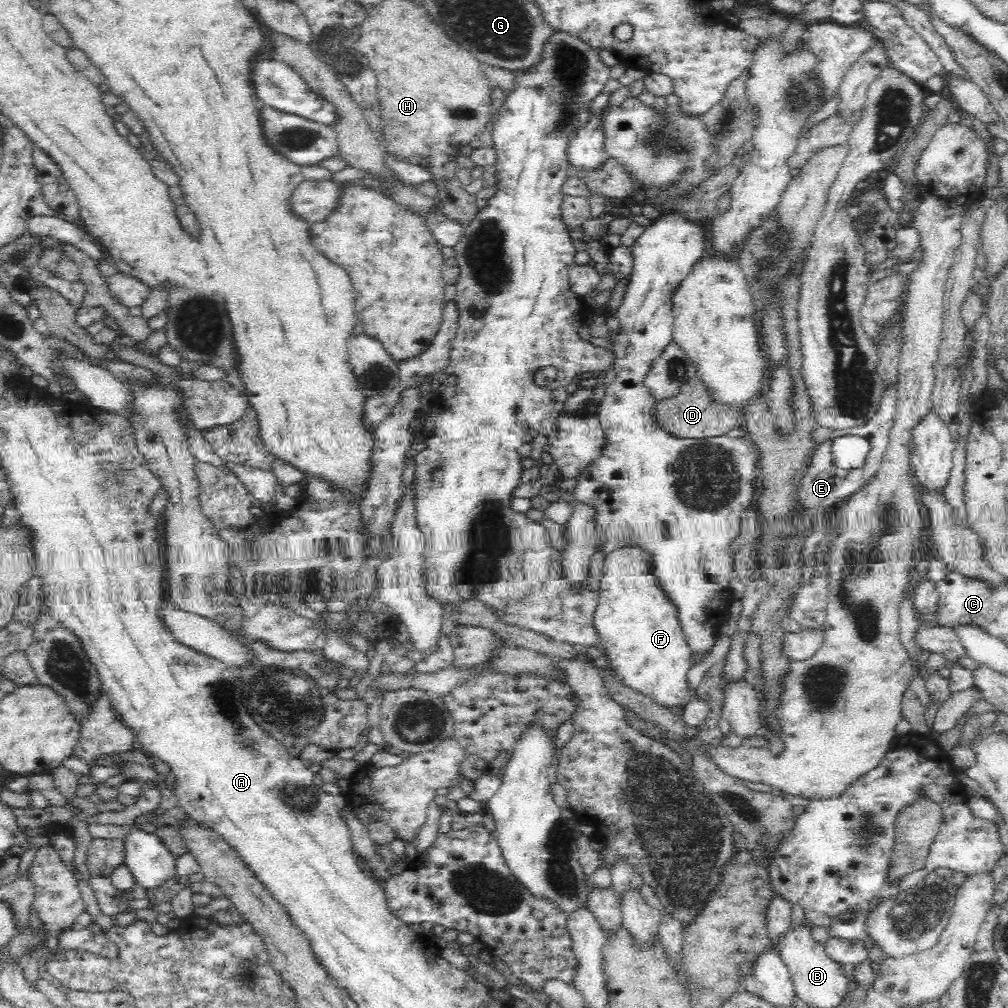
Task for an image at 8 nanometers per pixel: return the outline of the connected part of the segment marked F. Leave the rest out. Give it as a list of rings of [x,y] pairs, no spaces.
[[[630,547],[607,554],[598,591],[593,624],[617,678],[628,689],[652,698],[664,709],[683,709],[694,697],[687,680],[693,665],[692,653],[679,626],[675,607],[658,588],[658,581],[646,566],[646,553]]]

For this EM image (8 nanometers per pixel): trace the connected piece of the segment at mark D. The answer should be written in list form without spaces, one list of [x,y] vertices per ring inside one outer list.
[[[698,375],[682,385],[677,395],[665,401],[657,401],[653,409],[652,421],[655,425],[676,438],[717,437],[726,435],[730,430],[740,426],[738,413],[734,412],[734,409],[726,409],[722,408],[722,405],[714,404]]]

